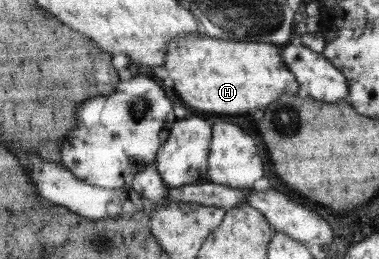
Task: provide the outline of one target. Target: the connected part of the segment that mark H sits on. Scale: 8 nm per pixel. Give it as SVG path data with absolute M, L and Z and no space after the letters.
M182 34L167 45L163 63L166 73L174 80L173 89L190 107L212 113L248 113L252 109L262 110L280 95L290 92L302 94L294 74L281 60L280 46L272 43L231 42L200 34Z

